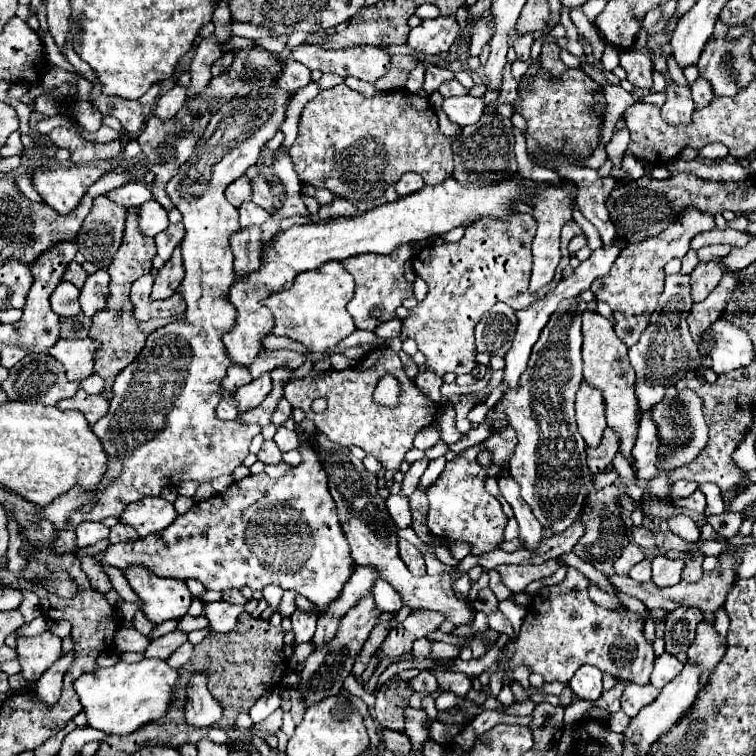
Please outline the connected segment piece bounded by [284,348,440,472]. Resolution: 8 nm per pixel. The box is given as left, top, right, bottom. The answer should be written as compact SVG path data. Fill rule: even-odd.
M376 348L368 352L362 360L358 360L358 364L342 372L338 370L328 370L328 372L318 372L318 374L310 372L304 378L298 378L292 372L290 382L284 384L284 398L292 406L304 410L306 418L314 422L316 428L324 432L332 442L342 444L342 446L352 446L352 444L360 446L366 454L380 460L386 472L400 470L404 454L412 448L412 440L416 432L430 426L440 412L440 404L428 398L424 392L420 392L414 380L406 376L398 354L390 348ZM388 372L394 374L402 382L402 402L394 410L388 410L386 406L378 406L372 400L372 390L380 374L388 374ZM316 398L324 398L328 402L328 408L320 414L314 414L310 406Z

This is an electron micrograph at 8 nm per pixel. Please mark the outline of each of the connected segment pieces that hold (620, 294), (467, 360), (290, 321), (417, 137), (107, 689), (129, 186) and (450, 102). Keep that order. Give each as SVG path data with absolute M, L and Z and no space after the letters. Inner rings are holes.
M686 210L682 218L662 234L640 242L638 246L626 246L622 254L616 258L610 272L602 278L596 278L590 286L596 300L604 300L610 304L616 320L616 334L626 344L632 346L638 342L642 330L650 322L650 314L656 310L658 294L664 288L664 266L672 258L680 258L690 250L690 240L706 230L714 230L714 218L710 214L698 214L698 210Z
M512 214L506 222L498 222L498 220L490 220L484 218L482 222L474 222L466 228L466 234L462 236L460 242L456 244L430 244L424 246L418 254L414 254L412 258L412 268L416 272L416 276L420 276L426 284L428 284L428 294L426 298L410 310L410 316L404 320L402 324L402 334L408 338L414 338L418 344L418 350L424 352L426 356L426 366L428 370L434 370L436 374L444 376L446 372L454 372L454 374L468 374L474 366L474 326L480 322L480 318L484 316L484 312L490 310L490 306L494 306L496 302L504 302L514 310L524 310L526 306L534 304L534 300L544 297L549 291L553 290L562 279L562 270L568 266L568 242L576 236L582 234L580 226L570 220L561 230L560 234L560 250L562 258L556 270L552 282L543 290L536 294L528 292L528 280L530 280L530 244L532 238L536 234L536 220L530 214Z
M328 262L314 272L302 272L294 280L290 290L282 290L264 300L274 314L274 336L286 336L300 342L308 352L324 354L329 348L336 348L348 334L356 330L346 304L354 294L354 278L342 270L340 262ZM308 306L308 308L306 308ZM308 310L308 312L306 312ZM308 314L308 326L306 326Z
M340 84L322 90L304 106L300 132L288 154L304 184L328 188L334 196L360 202L382 196L384 188L398 182L406 172L420 174L426 184L444 182L453 175L454 140L454 136L440 134L430 102L408 90L364 98L360 92Z
M140 660L136 664L118 662L110 668L98 668L96 672L82 674L74 682L74 690L86 710L88 724L96 730L106 730L108 734L132 734L142 724L160 720L172 706L172 696L180 684L180 674L170 668L164 660Z
M126 182L124 186L114 188L114 190L108 192L108 194L110 194L108 198L114 198L114 200L122 202L126 208L140 206L140 202L146 202L146 200L152 200L152 198L154 198L154 196L150 194L150 190L148 190L142 182Z
M470 94L460 96L460 98L446 98L442 104L442 110L446 112L446 116L460 124L460 126L468 126L468 124L476 124L484 112L484 100L482 98L474 98Z

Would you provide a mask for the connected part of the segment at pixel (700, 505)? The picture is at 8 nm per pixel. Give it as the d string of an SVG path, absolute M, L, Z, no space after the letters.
M696 490L692 496L682 498L682 500L676 500L674 504L676 504L676 506L684 506L684 508L696 512L696 514L702 514L704 508L706 508L706 496L704 496L700 490Z

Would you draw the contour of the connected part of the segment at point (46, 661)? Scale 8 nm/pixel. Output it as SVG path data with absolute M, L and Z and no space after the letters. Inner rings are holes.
M44 632L34 638L20 636L18 646L20 646L20 642L30 644L28 648L16 650L18 662L22 666L22 676L28 682L36 682L40 678L40 674L44 670L48 670L50 664L62 656L62 640L58 636L54 636L52 632Z

